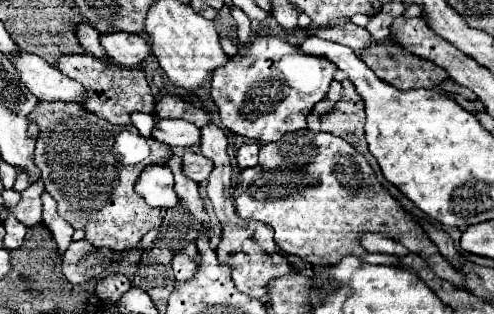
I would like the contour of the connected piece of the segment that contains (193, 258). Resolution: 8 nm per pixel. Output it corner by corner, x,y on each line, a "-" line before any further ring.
193,242
183,246
171,260
171,268
177,280
189,280
197,268
197,248

